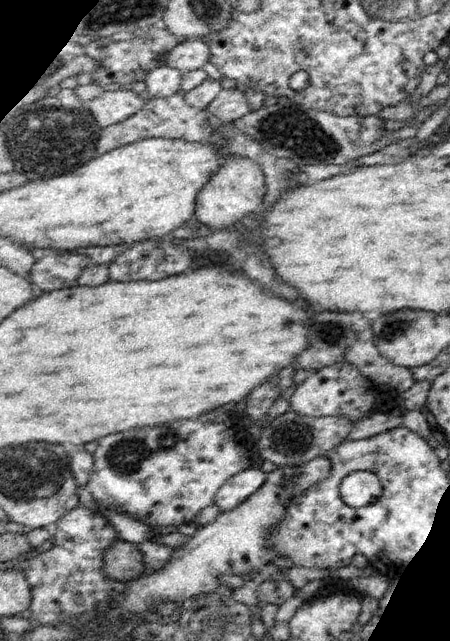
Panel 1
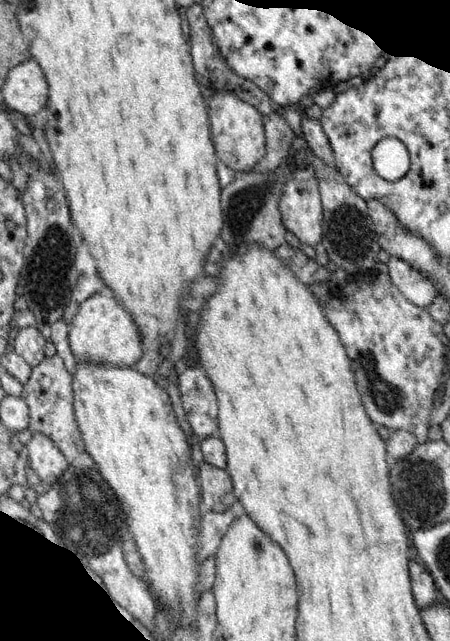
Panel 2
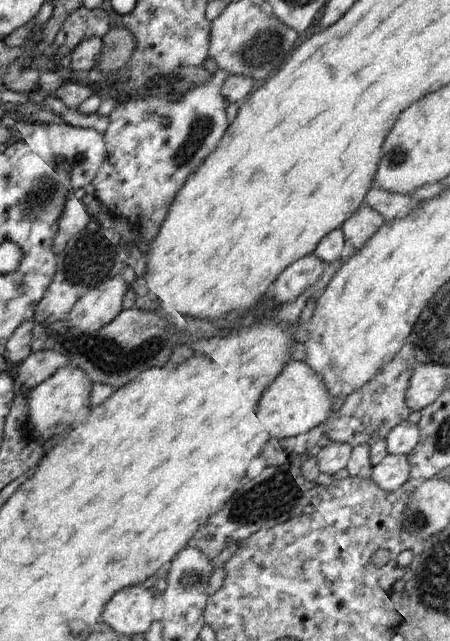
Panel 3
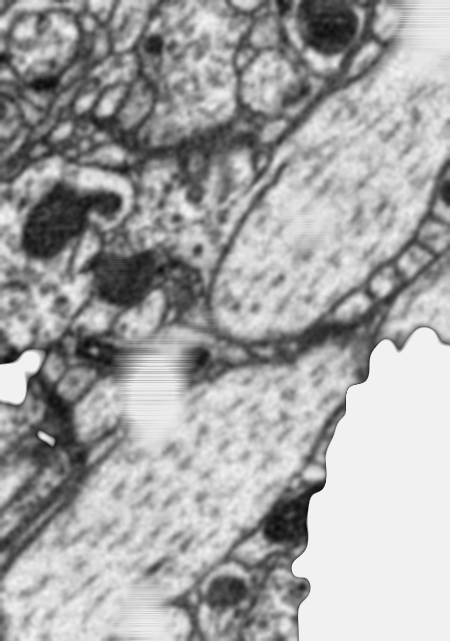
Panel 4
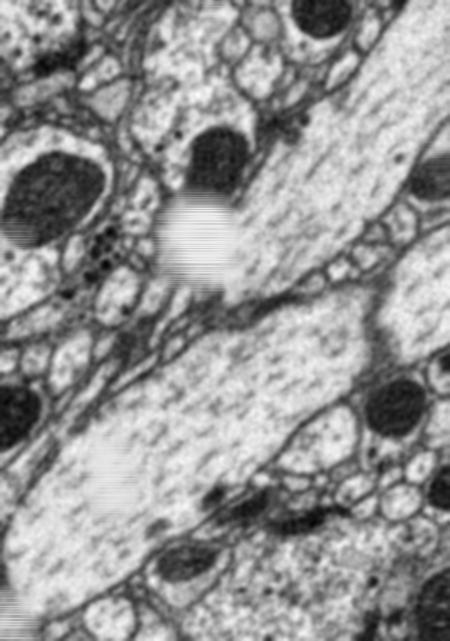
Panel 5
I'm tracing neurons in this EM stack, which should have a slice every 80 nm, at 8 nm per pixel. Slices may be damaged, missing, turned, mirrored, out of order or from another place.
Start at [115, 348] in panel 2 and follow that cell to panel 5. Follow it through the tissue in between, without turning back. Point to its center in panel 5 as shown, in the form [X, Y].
[330, 439]

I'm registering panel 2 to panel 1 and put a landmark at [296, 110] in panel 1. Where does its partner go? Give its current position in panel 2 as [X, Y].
[24, 276]

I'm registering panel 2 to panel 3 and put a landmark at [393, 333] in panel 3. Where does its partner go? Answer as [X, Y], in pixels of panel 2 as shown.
[108, 460]

